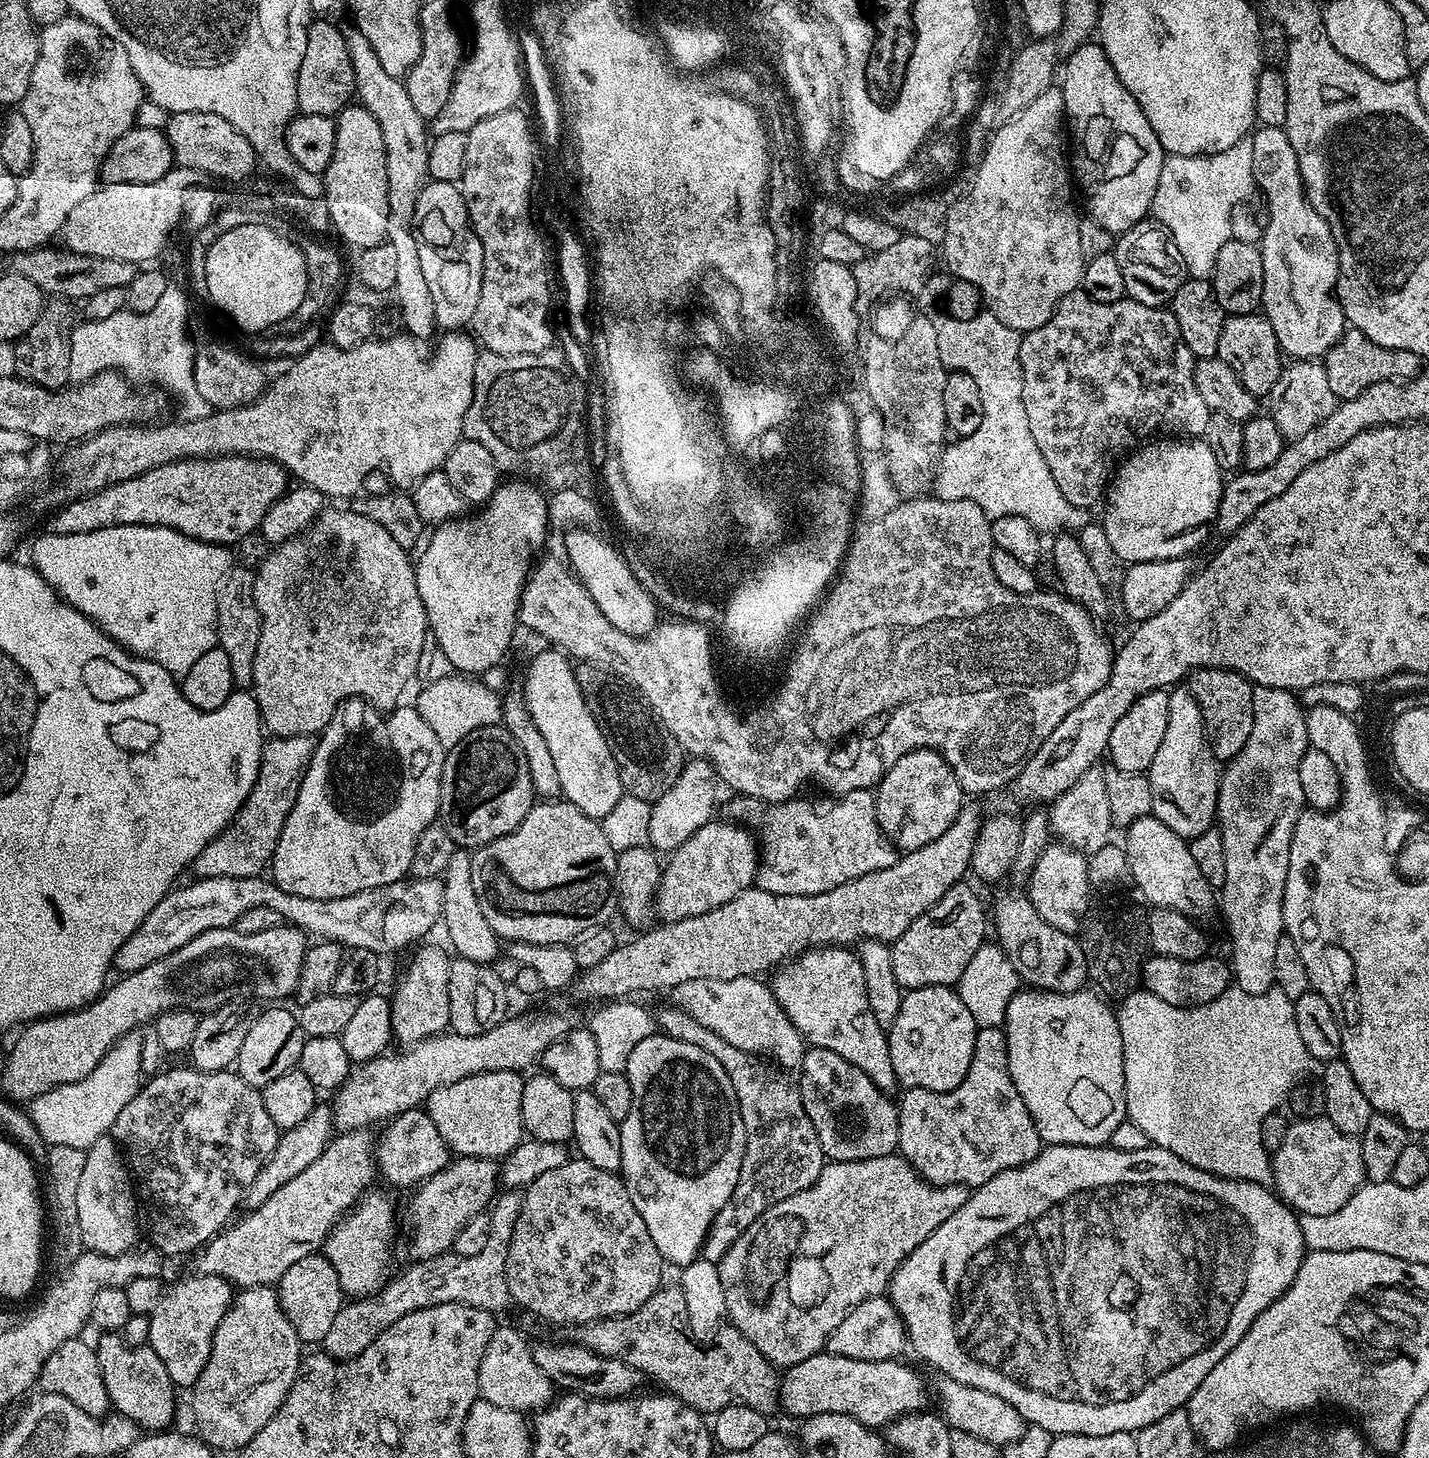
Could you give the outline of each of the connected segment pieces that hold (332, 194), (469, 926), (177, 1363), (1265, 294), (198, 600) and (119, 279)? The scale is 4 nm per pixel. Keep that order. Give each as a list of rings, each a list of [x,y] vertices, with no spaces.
[[[356,102],[351,106],[343,108],[335,117],[336,121],[336,138],[334,140],[334,154],[330,158],[330,166],[324,171],[324,200],[326,206],[329,208],[329,218],[331,227],[336,227],[336,232],[345,240],[348,244],[353,244],[356,250],[362,248],[369,248],[375,244],[385,243],[388,235],[388,203],[386,202],[386,190],[388,189],[388,183],[386,182],[386,146],[382,142],[382,126],[378,122],[378,118],[374,118],[374,114],[370,114],[370,110],[366,110],[364,105]]]
[[[457,850],[450,858],[450,866],[446,866],[442,879],[444,889],[442,890],[440,915],[442,929],[444,928],[445,934],[448,935],[449,942],[447,941],[447,943],[450,945],[451,951],[462,960],[492,964],[499,952],[501,955],[502,941],[490,926],[490,922],[486,922],[486,914],[482,914],[482,906],[478,906],[478,893],[474,891],[471,855],[467,851]]]
[[[193,1275],[184,1276],[165,1288],[155,1276],[134,1278],[124,1288],[132,1313],[149,1318],[147,1347],[162,1358],[166,1374],[170,1374],[172,1383],[180,1390],[191,1389],[198,1382],[198,1374],[202,1374],[202,1366],[206,1366],[206,1358],[210,1358],[214,1330],[218,1330],[218,1322],[222,1322],[234,1299],[233,1285],[224,1278]]]
[[[1260,126],[1251,133],[1254,146],[1254,178],[1259,191],[1264,191],[1263,203],[1268,206],[1268,222],[1263,225],[1262,239],[1258,245],[1262,254],[1262,314],[1274,326],[1274,334],[1280,343],[1281,353],[1285,357],[1297,360],[1319,361],[1327,354],[1346,331],[1344,311],[1338,302],[1336,283],[1340,277],[1338,248],[1331,226],[1314,210],[1304,193],[1304,183],[1298,170],[1298,154],[1290,146],[1283,127]]]
[[[127,524],[126,526],[110,526],[109,528],[103,528],[102,530],[90,530],[90,534],[54,534],[53,536],[47,534],[41,534],[36,541],[32,544],[32,560],[30,559],[31,567],[36,569],[36,573],[44,579],[49,586],[57,592],[60,597],[63,598],[70,606],[74,606],[82,613],[83,616],[89,616],[95,624],[101,628],[107,636],[111,636],[116,643],[121,644],[122,647],[128,649],[134,656],[141,656],[147,660],[153,660],[158,662],[167,670],[172,676],[182,678],[186,674],[186,670],[190,670],[190,666],[194,666],[194,662],[198,662],[198,658],[202,658],[202,654],[206,654],[206,650],[217,647],[218,641],[216,638],[216,595],[220,592],[220,581],[228,575],[229,568],[233,567],[234,560],[232,560],[233,549],[223,544],[207,544],[202,540],[196,540],[193,536],[187,536],[182,534],[178,530],[173,528],[163,528],[160,524]]]
[[[56,246],[35,248],[32,252],[14,252],[11,253],[10,260],[11,271],[30,278],[30,282],[34,282],[34,286],[38,286],[45,297],[63,298],[69,302],[83,302],[98,294],[98,290],[127,289],[128,283],[138,271],[137,265],[122,262],[122,258],[87,256],[67,250],[59,252]]]

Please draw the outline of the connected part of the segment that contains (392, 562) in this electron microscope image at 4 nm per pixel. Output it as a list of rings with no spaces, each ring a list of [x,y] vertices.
[[[331,507],[320,513],[307,531],[281,539],[277,544],[280,545],[261,562],[260,568],[255,569],[256,581],[252,587],[261,625],[258,654],[254,654],[254,678],[250,691],[260,707],[260,718],[265,729],[273,737],[315,737],[324,731],[336,709],[346,700],[366,700],[377,710],[391,710],[397,707],[403,701],[400,699],[403,698],[408,683],[415,678],[416,671],[420,668],[420,659],[424,656],[424,643],[429,643],[430,640],[426,606],[422,606],[422,594],[418,594],[416,566],[413,557],[408,557],[411,556],[409,549],[398,546],[398,542],[394,542],[394,538],[390,538],[388,531],[378,526],[378,522],[370,522],[370,518],[358,514],[355,510],[348,509],[347,512],[344,508]]]

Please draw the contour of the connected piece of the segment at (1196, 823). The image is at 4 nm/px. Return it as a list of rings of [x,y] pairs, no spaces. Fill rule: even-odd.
[[[1176,686],[1168,692],[1170,698],[1170,719],[1166,722],[1166,734],[1158,746],[1158,754],[1154,754],[1154,762],[1150,762],[1146,773],[1150,782],[1150,795],[1153,798],[1152,815],[1174,830],[1183,840],[1193,840],[1198,834],[1210,830],[1218,820],[1216,803],[1220,789],[1221,765],[1212,747],[1208,744],[1208,735],[1204,732],[1202,710],[1187,686]]]

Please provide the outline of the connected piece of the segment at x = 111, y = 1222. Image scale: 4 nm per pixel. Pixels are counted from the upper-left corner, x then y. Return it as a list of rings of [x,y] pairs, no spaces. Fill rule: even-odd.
[[[111,1138],[94,1142],[86,1150],[86,1166],[78,1185],[78,1223],[84,1248],[103,1256],[120,1256],[137,1247],[138,1197],[119,1144]]]

